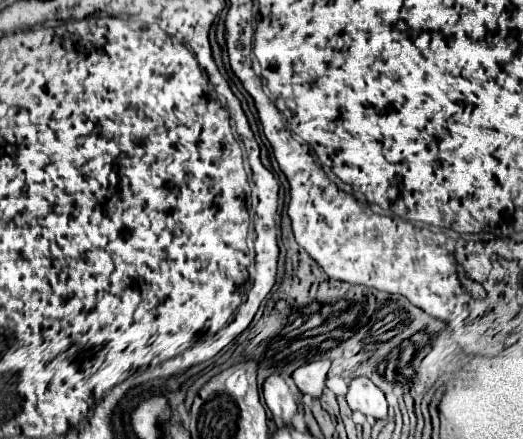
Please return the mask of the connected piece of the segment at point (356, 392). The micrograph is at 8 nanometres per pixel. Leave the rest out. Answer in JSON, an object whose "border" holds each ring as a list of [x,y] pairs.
{"border":[[[365,376],[353,378],[347,392],[347,404],[353,412],[361,412],[375,420],[387,418],[385,394]]]}

